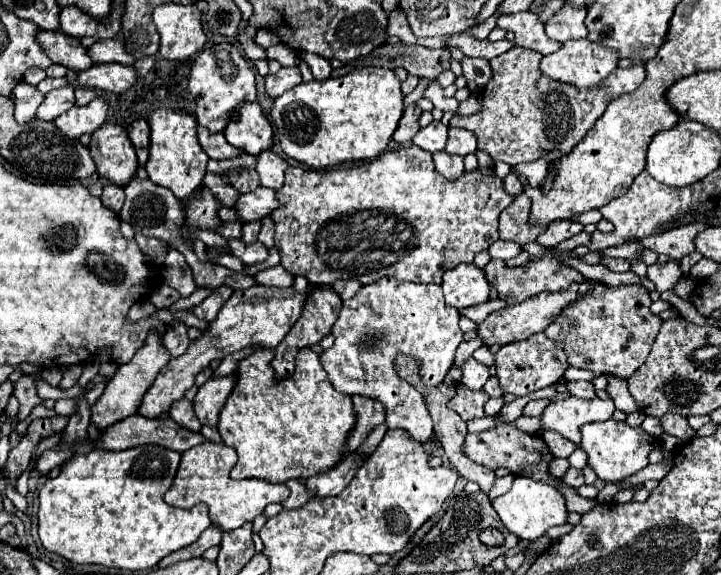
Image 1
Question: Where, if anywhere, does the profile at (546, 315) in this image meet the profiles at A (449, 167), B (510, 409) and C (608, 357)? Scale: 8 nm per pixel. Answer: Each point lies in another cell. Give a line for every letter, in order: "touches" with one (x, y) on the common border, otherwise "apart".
A: apart
B: apart
C: touches (570, 305)

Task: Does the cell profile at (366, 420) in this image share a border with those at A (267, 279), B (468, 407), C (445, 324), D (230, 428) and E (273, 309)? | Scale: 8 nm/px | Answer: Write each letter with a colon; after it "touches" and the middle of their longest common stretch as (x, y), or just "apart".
A: apart
B: apart
C: touches (374, 398)
D: touches (354, 425)
E: apart

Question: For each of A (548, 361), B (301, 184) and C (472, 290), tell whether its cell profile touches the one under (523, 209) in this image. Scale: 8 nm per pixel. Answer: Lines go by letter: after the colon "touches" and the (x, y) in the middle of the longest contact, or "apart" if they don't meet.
A: apart
B: touches (499, 217)
C: apart

